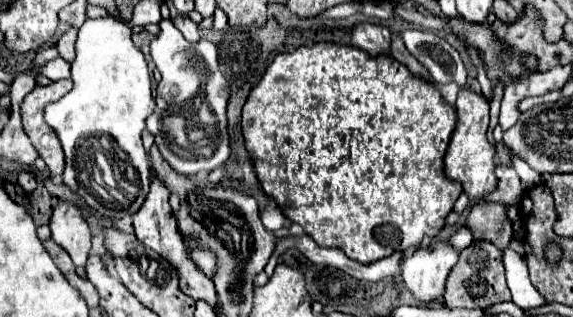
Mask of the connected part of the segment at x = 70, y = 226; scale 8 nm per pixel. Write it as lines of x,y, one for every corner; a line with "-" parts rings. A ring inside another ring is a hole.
59,203
51,215
49,227
51,239
69,253
73,265
85,267
91,249
91,233
81,211
75,205

